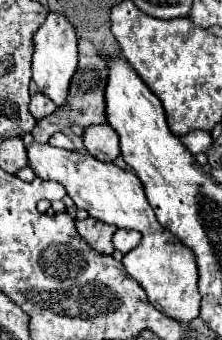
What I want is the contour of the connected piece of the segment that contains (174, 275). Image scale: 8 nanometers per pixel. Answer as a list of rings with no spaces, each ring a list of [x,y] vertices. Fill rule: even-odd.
[[[31,143],[27,147],[29,165],[41,179],[61,183],[69,197],[75,201],[79,209],[85,209],[91,217],[101,219],[116,227],[137,229],[143,237],[137,249],[129,251],[123,257],[125,271],[145,289],[151,305],[165,313],[167,317],[177,319],[179,323],[191,323],[199,315],[201,297],[197,293],[197,261],[191,249],[183,245],[177,237],[173,237],[161,223],[155,219],[155,213],[145,197],[143,183],[131,171],[117,167],[115,163],[103,163],[89,153],[65,151],[51,145]]]

